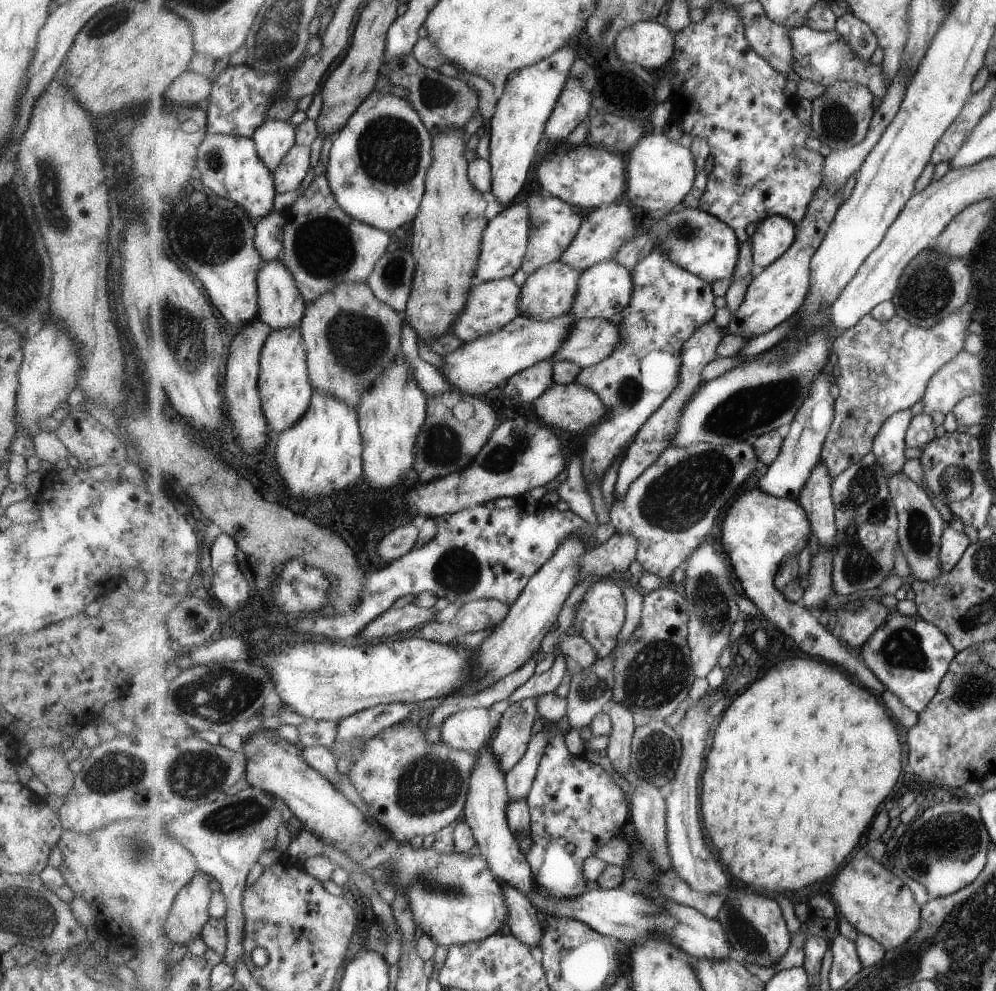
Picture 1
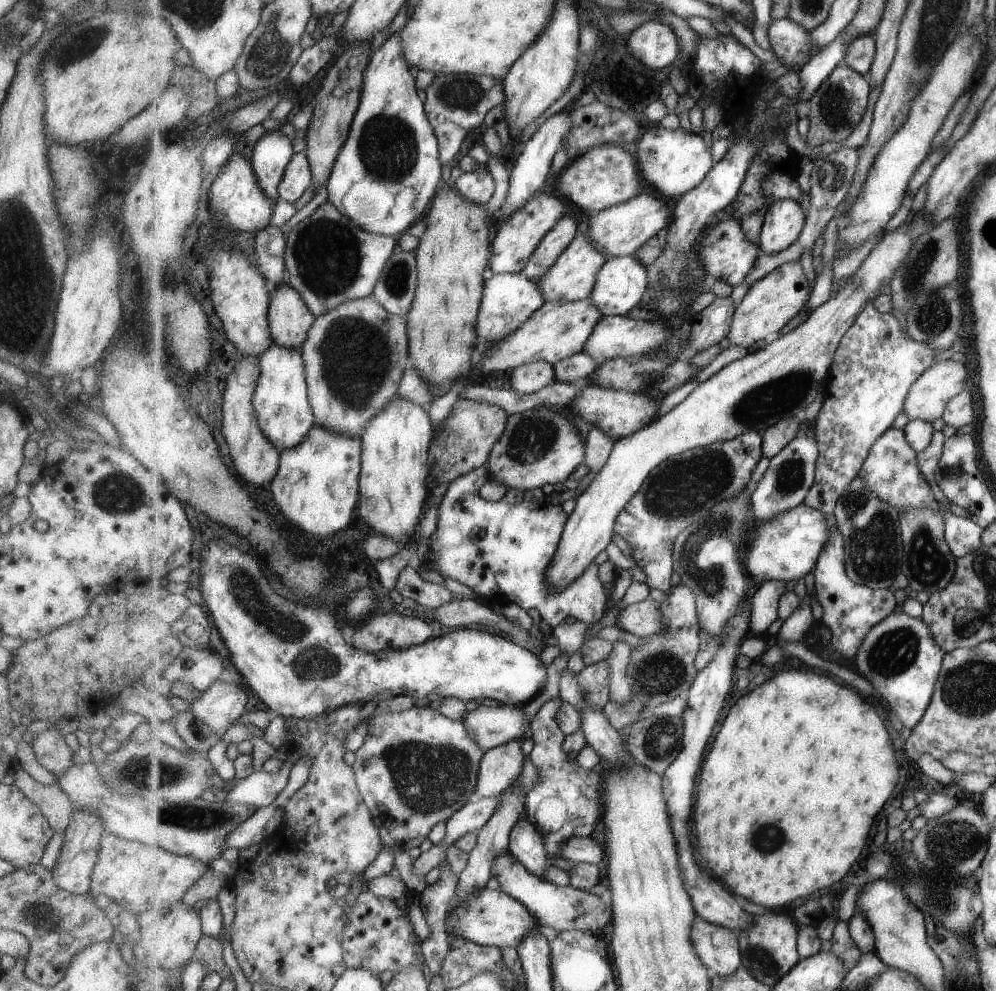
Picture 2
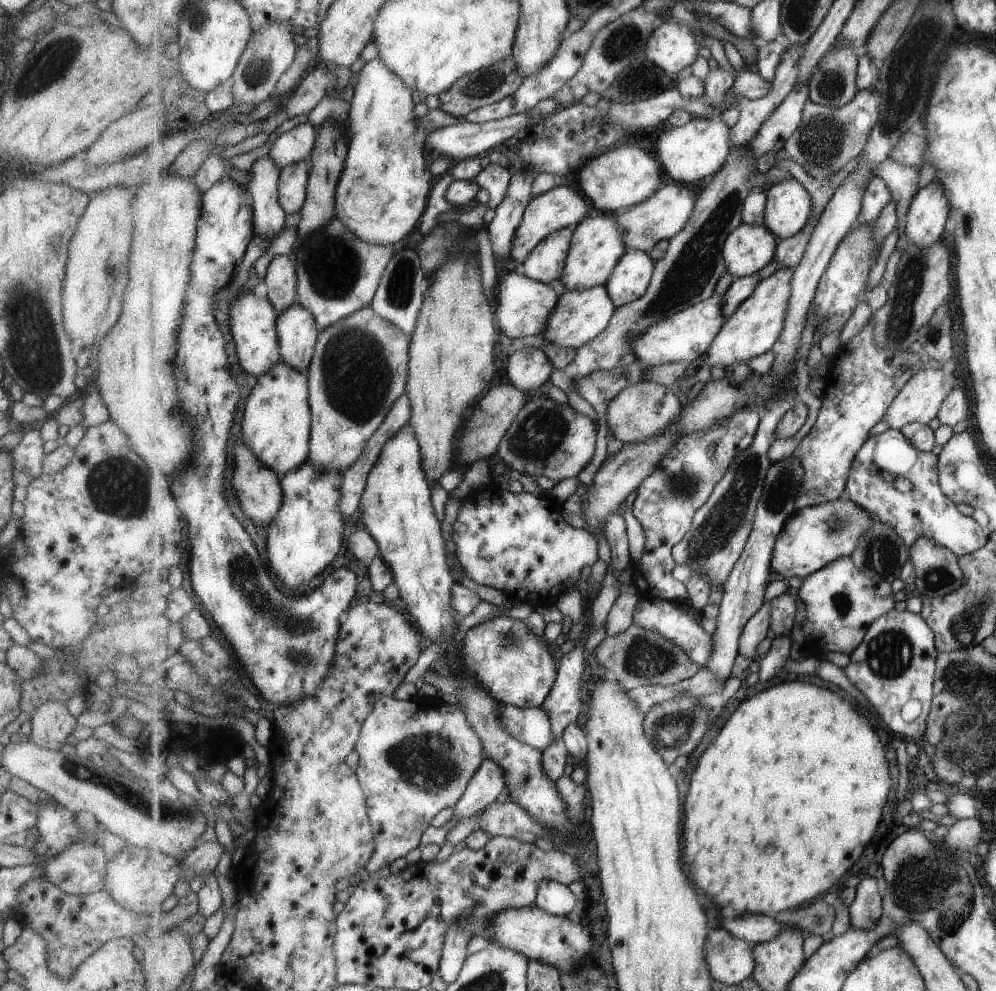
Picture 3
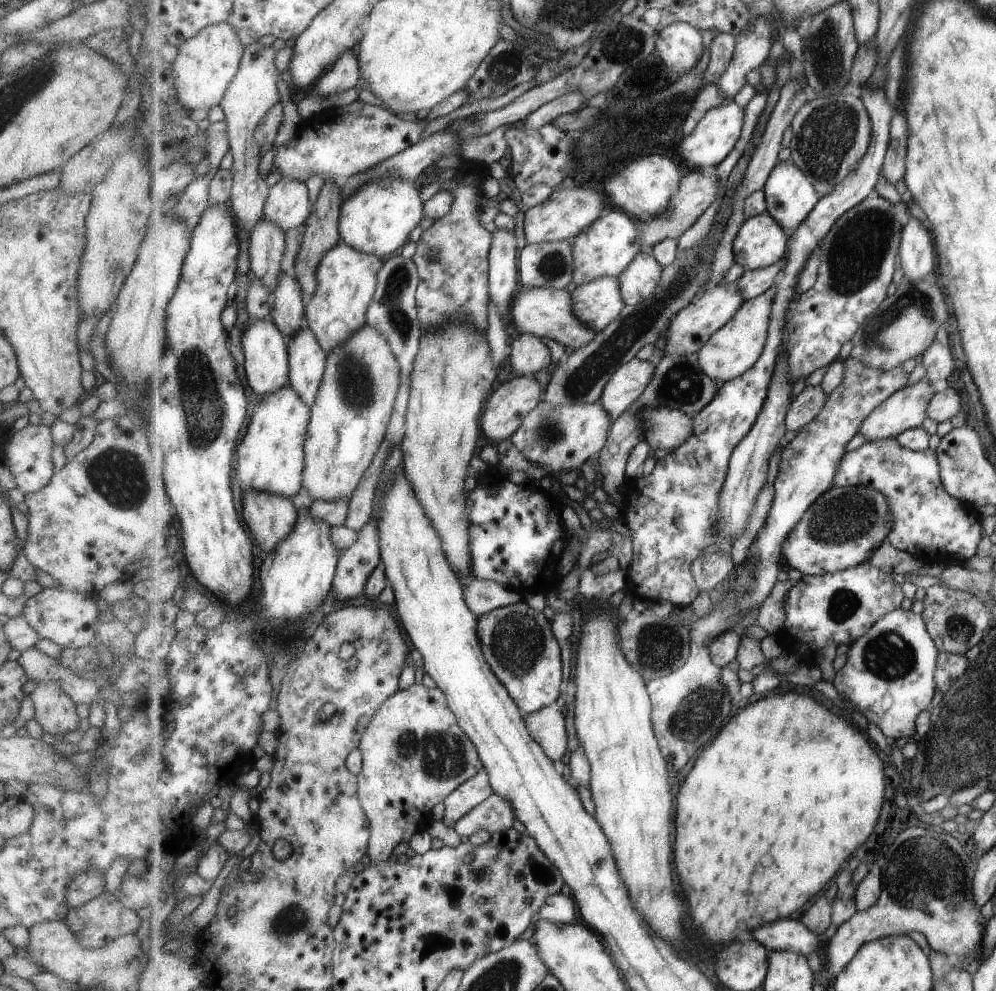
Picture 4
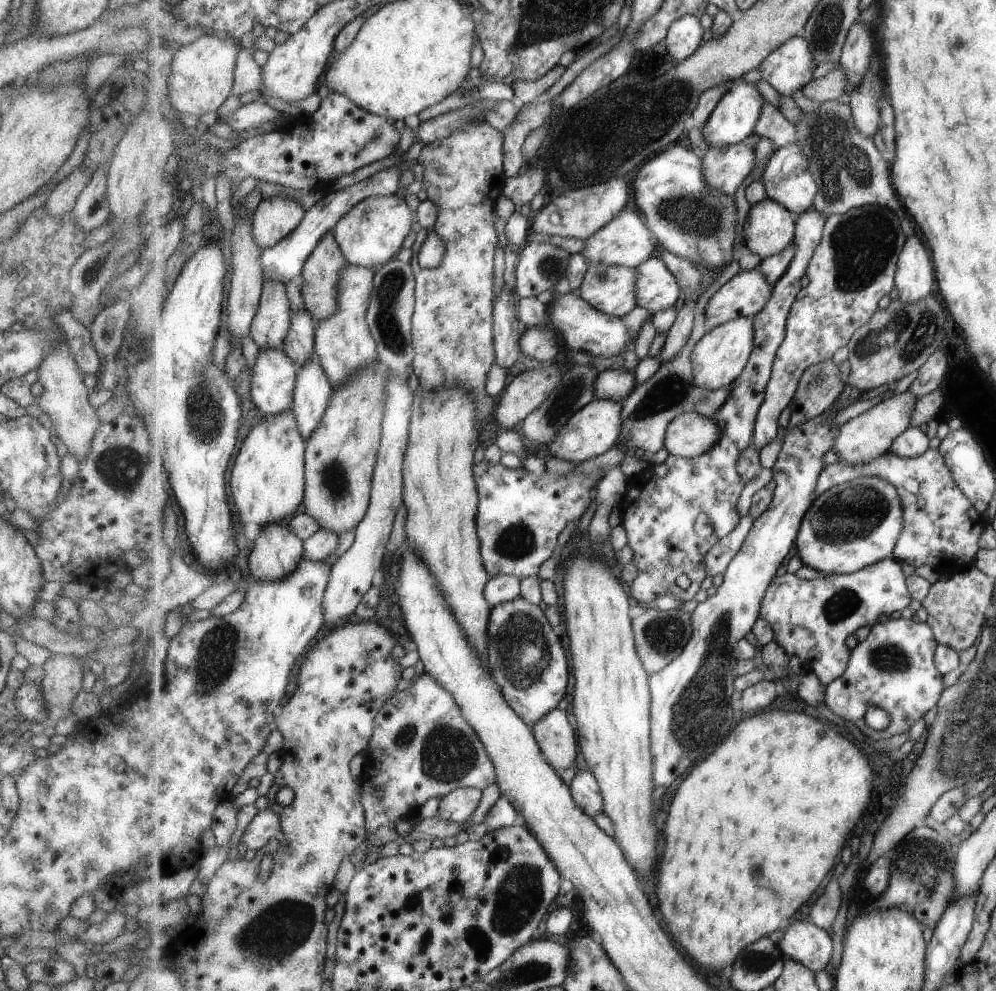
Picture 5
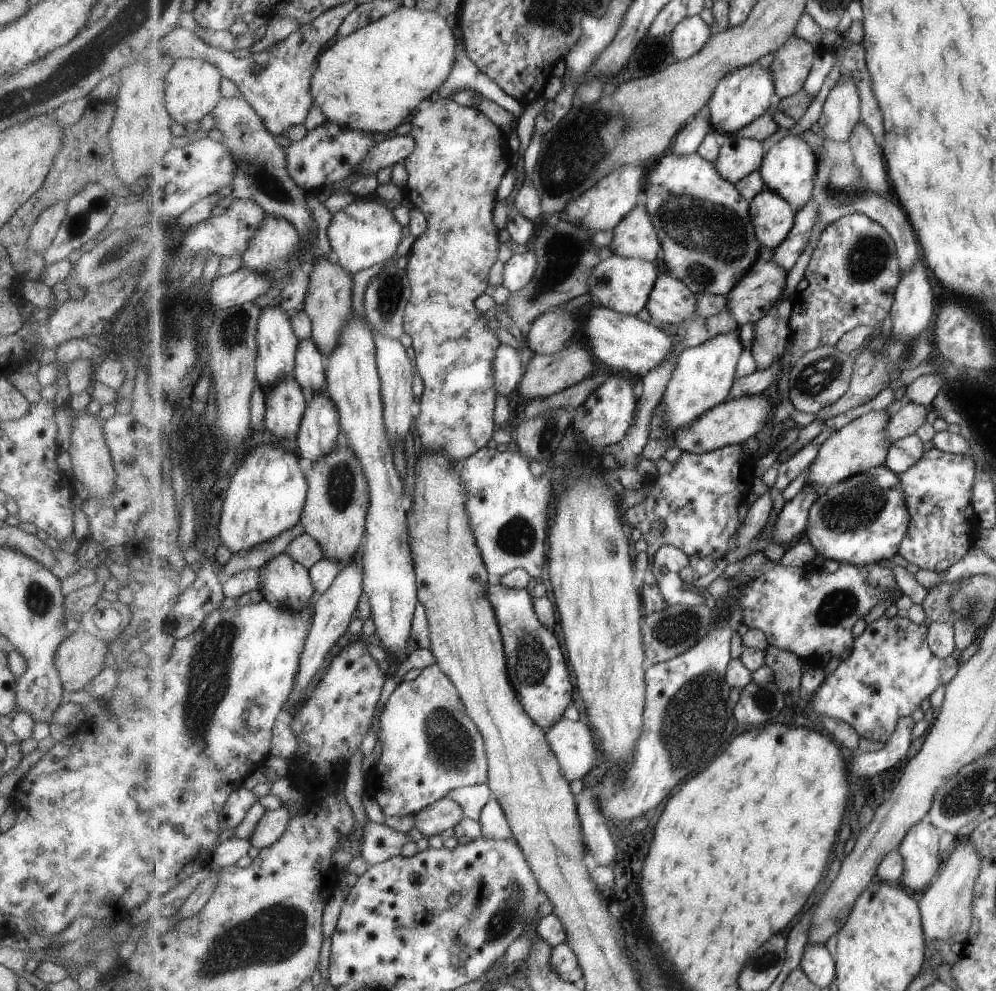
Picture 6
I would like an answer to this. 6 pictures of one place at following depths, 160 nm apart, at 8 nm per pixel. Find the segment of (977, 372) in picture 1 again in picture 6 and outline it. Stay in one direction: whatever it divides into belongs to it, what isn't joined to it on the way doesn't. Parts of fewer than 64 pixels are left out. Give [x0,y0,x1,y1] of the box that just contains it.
[805,408,893,498]

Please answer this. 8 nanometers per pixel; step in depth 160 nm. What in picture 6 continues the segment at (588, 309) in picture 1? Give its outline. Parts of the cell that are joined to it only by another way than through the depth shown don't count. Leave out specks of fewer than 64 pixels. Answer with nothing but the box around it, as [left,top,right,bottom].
[646,272,696,326]

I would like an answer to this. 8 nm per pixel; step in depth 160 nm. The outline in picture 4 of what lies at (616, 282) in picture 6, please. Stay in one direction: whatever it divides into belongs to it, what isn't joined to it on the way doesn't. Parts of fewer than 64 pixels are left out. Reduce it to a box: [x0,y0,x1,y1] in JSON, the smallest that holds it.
[571,277,627,331]

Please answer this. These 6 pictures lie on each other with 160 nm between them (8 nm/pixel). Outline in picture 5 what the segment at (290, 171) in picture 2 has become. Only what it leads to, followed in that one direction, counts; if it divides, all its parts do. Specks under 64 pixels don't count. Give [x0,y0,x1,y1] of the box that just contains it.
[254,195,305,248]

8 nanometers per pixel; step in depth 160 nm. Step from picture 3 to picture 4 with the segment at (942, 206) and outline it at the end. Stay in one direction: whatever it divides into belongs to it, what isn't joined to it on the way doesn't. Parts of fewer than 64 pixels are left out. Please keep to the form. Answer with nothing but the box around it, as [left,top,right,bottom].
[900,216,937,281]

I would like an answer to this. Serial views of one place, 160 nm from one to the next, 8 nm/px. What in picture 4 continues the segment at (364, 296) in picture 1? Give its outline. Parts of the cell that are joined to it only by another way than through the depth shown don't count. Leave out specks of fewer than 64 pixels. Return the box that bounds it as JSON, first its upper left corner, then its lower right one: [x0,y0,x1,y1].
[304,322,402,501]

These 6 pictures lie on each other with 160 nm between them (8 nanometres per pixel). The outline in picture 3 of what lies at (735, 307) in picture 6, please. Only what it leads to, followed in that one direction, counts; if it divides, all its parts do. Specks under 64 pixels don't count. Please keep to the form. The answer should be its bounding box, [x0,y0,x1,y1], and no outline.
[629,292,725,366]

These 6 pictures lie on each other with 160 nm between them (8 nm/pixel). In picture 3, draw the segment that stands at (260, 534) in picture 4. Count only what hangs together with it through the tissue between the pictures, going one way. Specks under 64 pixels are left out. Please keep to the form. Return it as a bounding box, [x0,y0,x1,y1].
[233,436,285,524]

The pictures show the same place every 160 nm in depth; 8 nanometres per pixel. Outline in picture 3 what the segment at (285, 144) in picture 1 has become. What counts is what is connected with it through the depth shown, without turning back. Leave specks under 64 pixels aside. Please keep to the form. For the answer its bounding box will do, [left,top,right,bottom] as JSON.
[247,154,287,239]

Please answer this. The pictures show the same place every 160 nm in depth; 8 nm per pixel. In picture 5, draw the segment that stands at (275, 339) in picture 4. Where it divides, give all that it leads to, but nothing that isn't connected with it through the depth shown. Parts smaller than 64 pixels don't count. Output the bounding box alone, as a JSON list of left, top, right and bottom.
[251,348,300,416]

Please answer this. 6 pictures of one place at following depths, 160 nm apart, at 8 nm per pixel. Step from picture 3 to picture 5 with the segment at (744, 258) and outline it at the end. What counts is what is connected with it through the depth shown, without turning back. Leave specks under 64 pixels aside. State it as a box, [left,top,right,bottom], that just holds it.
[743,197,799,259]

